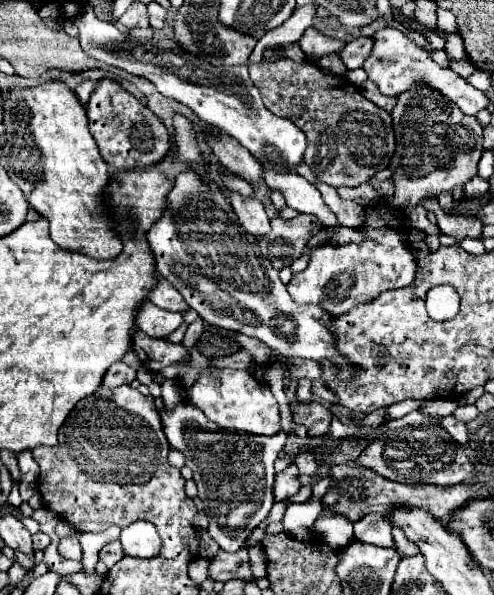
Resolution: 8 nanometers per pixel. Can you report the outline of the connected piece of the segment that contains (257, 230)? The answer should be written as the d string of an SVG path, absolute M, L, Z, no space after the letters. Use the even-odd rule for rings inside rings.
M231 194L231 206L243 228L253 236L265 236L271 232L265 208L257 198L243 198L239 194Z

